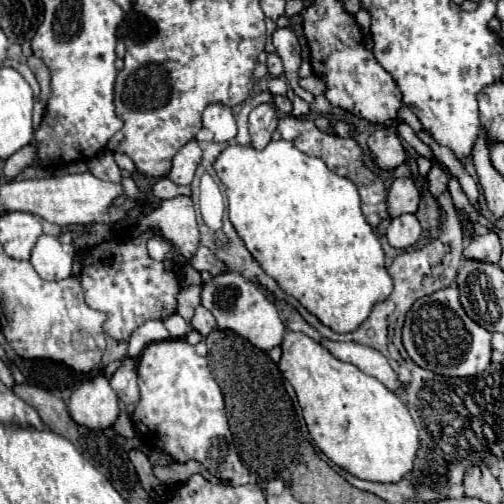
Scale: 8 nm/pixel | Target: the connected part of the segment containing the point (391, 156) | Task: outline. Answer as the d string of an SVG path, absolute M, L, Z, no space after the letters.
M379 128L375 130L369 140L369 150L375 156L375 162L381 168L397 168L405 162L405 148L401 138L393 128Z

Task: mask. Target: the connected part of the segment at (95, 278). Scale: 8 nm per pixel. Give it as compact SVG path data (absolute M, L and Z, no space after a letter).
M145 232L139 238L127 242L103 242L83 256L81 286L85 290L85 300L91 308L107 314L105 332L115 340L129 340L133 330L143 322L153 318L163 320L173 314L177 306L175 298L181 276L169 260L155 262L147 256L147 236L151 236L151 232Z

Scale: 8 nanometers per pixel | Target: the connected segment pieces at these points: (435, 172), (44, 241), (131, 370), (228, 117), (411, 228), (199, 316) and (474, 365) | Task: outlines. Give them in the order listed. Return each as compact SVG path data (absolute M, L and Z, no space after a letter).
M435 164L435 166L429 170L427 180L429 180L429 192L431 192L435 198L437 198L441 192L445 192L445 190L447 190L449 176L447 176L447 172L445 172L445 168L443 168L443 166Z
M39 236L33 252L31 264L43 280L63 280L71 276L73 246L61 242L57 236Z
M123 356L121 366L113 374L113 388L119 394L119 398L125 402L127 412L133 410L135 400L139 400L139 388L137 388L137 358Z
M209 104L203 112L203 126L215 134L215 142L229 142L237 134L235 116L225 104Z
M413 214L397 216L391 220L387 228L387 240L397 250L407 250L419 242L421 226Z
M199 306L195 310L195 316L191 318L191 328L197 330L205 338L215 328L215 318L211 316L211 312L207 312L203 306Z
M455 286L419 298L407 312L403 326L403 346L417 366L459 378L475 376L489 368L491 338L493 334L489 330L481 328L465 314Z

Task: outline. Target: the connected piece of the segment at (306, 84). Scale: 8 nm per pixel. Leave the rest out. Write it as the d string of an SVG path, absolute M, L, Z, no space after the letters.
M311 76L311 78L301 78L299 80L299 84L305 88L305 90L309 90L311 94L315 94L315 96L321 96L323 92L325 92L325 82L321 80L321 78L317 78L317 76Z

